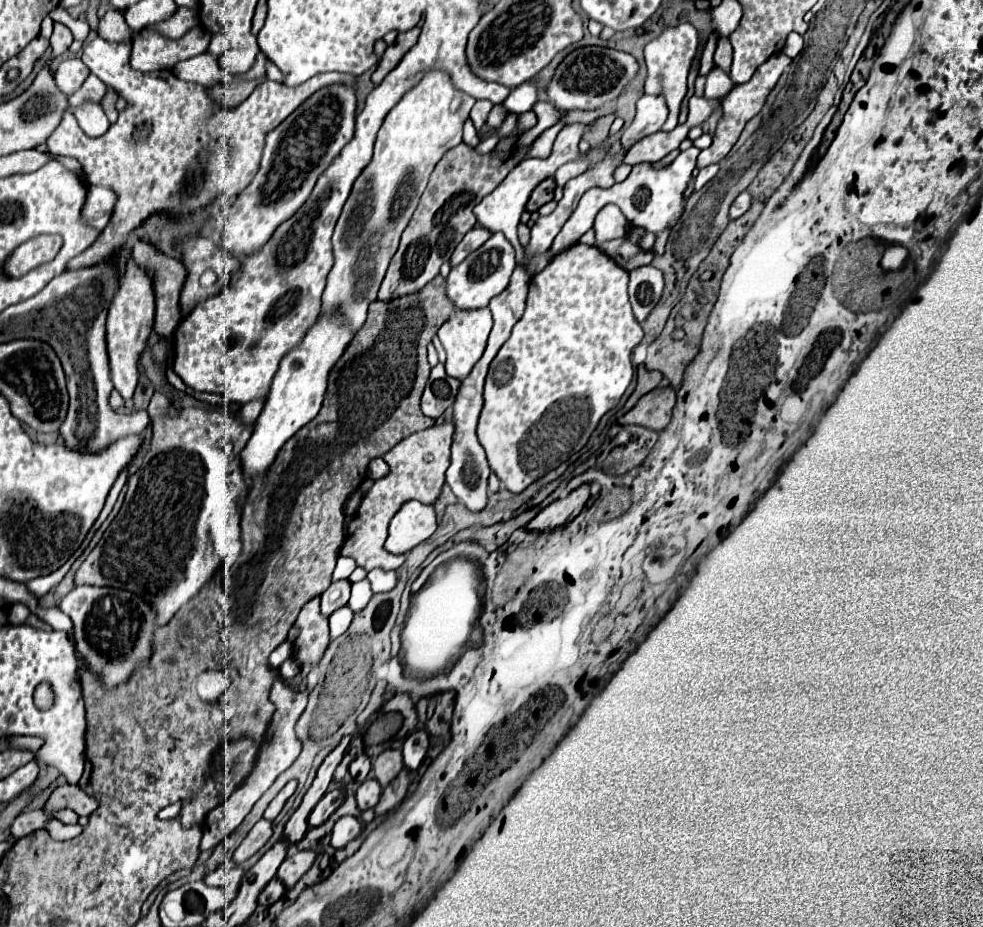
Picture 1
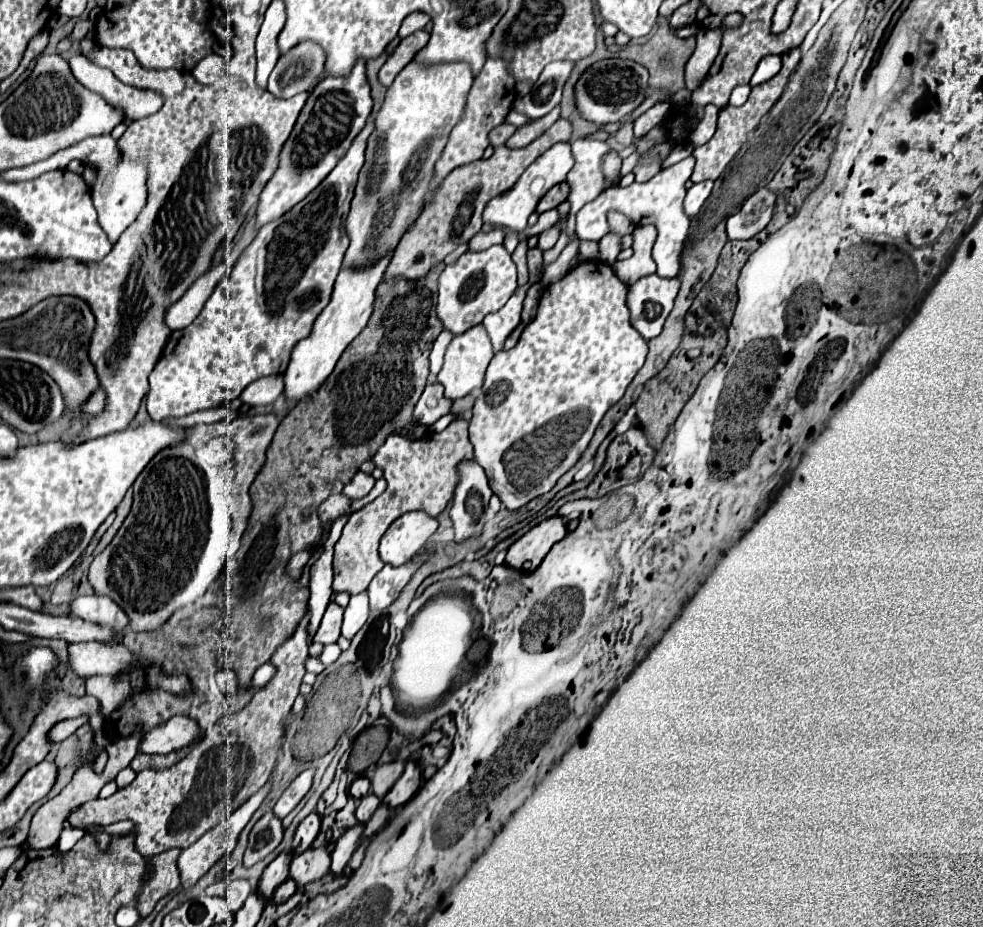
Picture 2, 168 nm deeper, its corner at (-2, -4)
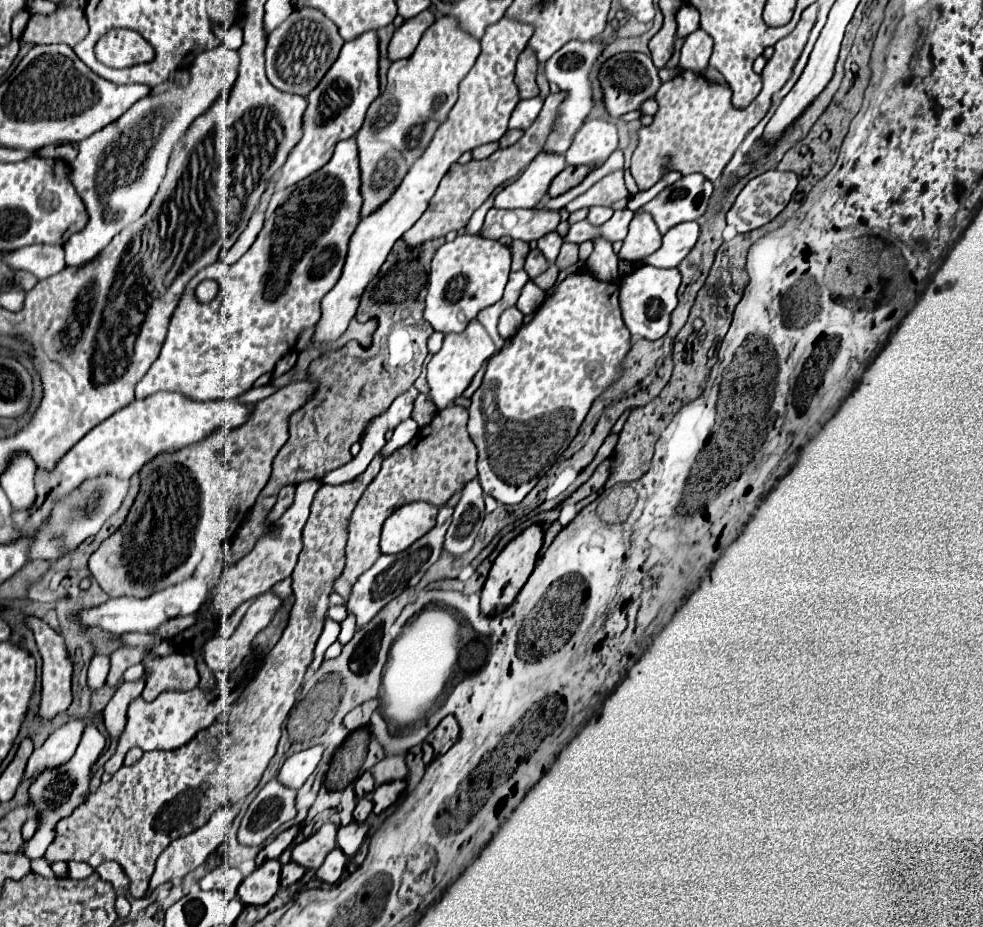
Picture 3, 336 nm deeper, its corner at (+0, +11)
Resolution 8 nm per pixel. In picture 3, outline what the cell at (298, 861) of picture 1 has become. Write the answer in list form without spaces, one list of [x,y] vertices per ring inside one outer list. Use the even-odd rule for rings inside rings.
[[[331,822],[321,826],[317,834],[293,846],[291,860],[309,870],[317,870],[323,864],[323,860],[327,858],[327,854],[337,848],[337,830],[339,826]]]

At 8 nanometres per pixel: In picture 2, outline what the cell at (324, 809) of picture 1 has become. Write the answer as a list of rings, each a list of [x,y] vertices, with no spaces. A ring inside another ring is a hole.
[[[317,813],[307,815],[307,817],[299,823],[299,827],[297,827],[295,839],[293,839],[293,843],[291,843],[291,851],[297,855],[297,853],[305,851],[307,847],[311,847],[313,839],[315,839],[317,833],[319,833],[319,827],[321,827],[321,817],[319,817]]]

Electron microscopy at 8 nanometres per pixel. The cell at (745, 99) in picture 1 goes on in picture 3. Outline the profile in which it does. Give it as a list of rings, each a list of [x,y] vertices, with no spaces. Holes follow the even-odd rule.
[[[811,4],[807,10],[803,10],[795,30],[775,44],[775,54],[769,58],[761,74],[763,90],[755,98],[755,102],[745,110],[737,110],[731,106],[731,90],[727,86],[719,84],[711,86],[705,80],[705,76],[701,76],[699,72],[685,70],[677,74],[671,82],[665,82],[655,98],[659,104],[659,112],[655,114],[651,126],[643,126],[639,130],[639,146],[631,158],[631,174],[639,190],[647,190],[653,184],[657,184],[665,170],[667,172],[677,170],[681,174],[699,172],[707,180],[715,182],[721,176],[723,168],[733,158],[739,144],[745,140],[745,136],[767,114],[771,106],[771,96],[779,92],[789,80],[793,66],[797,64],[807,44],[815,20],[817,20],[817,4]]]

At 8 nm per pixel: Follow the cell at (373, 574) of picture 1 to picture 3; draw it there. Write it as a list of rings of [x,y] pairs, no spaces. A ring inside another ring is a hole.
[[[441,506],[439,508],[439,516],[437,516],[437,524],[431,532],[427,532],[427,536],[419,538],[409,550],[395,554],[395,556],[379,556],[379,560],[375,562],[375,566],[371,566],[367,572],[363,572],[359,576],[359,580],[353,584],[349,600],[347,600],[347,614],[355,616],[357,622],[357,630],[361,630],[363,626],[367,626],[379,610],[383,610],[393,598],[397,598],[407,586],[417,586],[419,580],[423,578],[423,574],[427,572],[427,568],[437,562],[441,550],[443,550],[443,536],[451,524],[453,518],[453,508],[449,506]]]

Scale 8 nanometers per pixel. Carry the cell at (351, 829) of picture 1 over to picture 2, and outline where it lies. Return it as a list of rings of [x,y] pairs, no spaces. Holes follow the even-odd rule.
[[[359,823],[359,825],[355,825],[355,827],[345,829],[343,835],[337,839],[335,849],[333,849],[333,853],[331,853],[331,859],[333,859],[333,863],[331,863],[331,873],[333,873],[333,875],[337,875],[337,873],[341,873],[341,871],[345,869],[347,861],[351,859],[353,851],[357,849],[357,845],[359,845],[359,841],[361,841],[363,829],[365,829],[365,825]]]

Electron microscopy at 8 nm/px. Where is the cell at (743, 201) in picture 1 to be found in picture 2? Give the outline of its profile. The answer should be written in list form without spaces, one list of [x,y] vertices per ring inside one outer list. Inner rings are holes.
[[[769,189],[755,191],[737,213],[727,219],[727,235],[729,239],[751,239],[757,231],[765,229],[771,221],[775,205],[775,195]]]

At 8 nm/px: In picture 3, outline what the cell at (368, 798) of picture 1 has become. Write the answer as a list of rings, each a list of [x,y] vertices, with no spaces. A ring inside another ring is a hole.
[[[367,798],[359,800],[359,804],[357,804],[355,812],[353,812],[353,818],[355,818],[355,822],[365,822],[365,820],[369,818],[371,810],[373,810],[373,804],[371,804]]]

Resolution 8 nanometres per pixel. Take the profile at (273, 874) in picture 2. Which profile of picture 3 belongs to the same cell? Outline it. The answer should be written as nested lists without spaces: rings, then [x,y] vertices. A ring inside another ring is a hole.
[[[267,860],[253,874],[249,874],[237,890],[241,904],[245,906],[267,904],[279,890],[279,872],[281,872],[281,864],[277,860]]]

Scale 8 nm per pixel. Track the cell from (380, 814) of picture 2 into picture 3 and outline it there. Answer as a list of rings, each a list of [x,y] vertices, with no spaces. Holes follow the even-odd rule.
[[[351,822],[349,826],[343,826],[343,828],[339,830],[339,836],[337,836],[339,848],[343,850],[343,854],[345,854],[347,858],[353,858],[353,856],[357,854],[359,846],[361,846],[363,840],[365,840],[367,830],[369,830],[369,824],[355,824],[355,822]]]

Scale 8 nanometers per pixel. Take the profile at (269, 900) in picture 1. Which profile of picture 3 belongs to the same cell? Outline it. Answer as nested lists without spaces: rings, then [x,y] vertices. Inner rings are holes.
[[[295,862],[285,864],[283,870],[281,870],[281,886],[287,888],[289,884],[299,882],[303,874],[305,874],[305,868],[303,868],[303,866],[299,866],[299,864],[295,864]]]

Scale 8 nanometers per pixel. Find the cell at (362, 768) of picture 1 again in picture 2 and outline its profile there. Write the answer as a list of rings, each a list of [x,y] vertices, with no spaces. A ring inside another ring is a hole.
[[[357,777],[357,779],[351,783],[349,793],[351,793],[353,799],[359,799],[359,797],[367,795],[367,793],[369,793],[369,779],[367,779],[367,777]]]

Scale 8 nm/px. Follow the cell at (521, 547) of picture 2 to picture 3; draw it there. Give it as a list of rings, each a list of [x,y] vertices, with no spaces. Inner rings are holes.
[[[535,524],[535,526],[529,526],[525,532],[521,532],[515,540],[511,540],[503,548],[503,552],[497,556],[497,560],[489,572],[489,578],[483,586],[483,592],[481,592],[481,612],[485,616],[501,614],[509,604],[513,604],[515,596],[521,592],[523,584],[527,582],[527,578],[531,576],[531,572],[535,568],[541,546],[543,546],[543,528]]]

